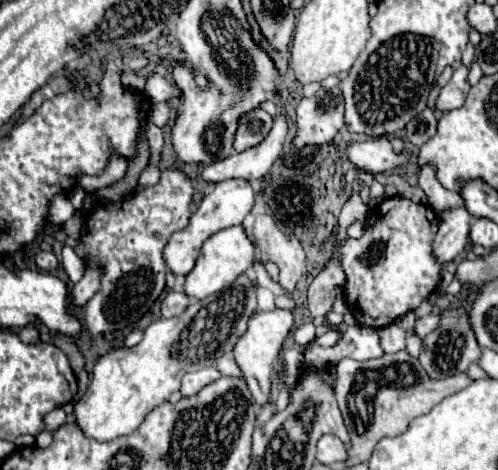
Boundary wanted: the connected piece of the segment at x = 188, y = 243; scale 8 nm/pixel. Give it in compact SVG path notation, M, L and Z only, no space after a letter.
M237 178L237 180L223 180L223 182L215 184L213 192L207 194L207 196L201 200L199 208L193 212L189 224L187 224L183 230L175 232L175 234L169 238L169 242L167 242L165 250L163 250L163 258L165 258L167 268L169 268L175 276L187 276L187 274L191 272L191 268L195 266L195 260L197 260L197 256L199 256L201 244L203 244L211 234L215 234L215 232L219 232L219 230L225 230L225 228L229 228L229 226L241 224L243 218L245 218L245 216L251 212L251 208L253 208L253 198L255 198L255 192L251 190L251 186L249 186L247 180L239 180L239 178Z

